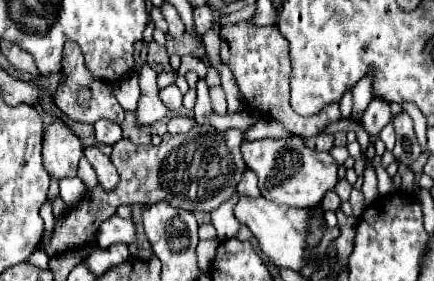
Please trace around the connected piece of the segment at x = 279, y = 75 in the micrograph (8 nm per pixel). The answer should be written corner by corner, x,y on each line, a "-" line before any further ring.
244,20
240,24
230,24
230,26
222,26
220,28
220,60
224,64
230,66
240,90
242,90
242,96
244,100
248,102
248,110
258,110
262,112
264,116
270,116
278,122
282,122
288,130
292,130
296,136
316,136
322,132
322,128
328,124
328,122
336,122
340,120
340,106
336,108
324,108
324,112
320,112
320,116
310,116
310,118
304,118
300,114
296,114
290,106
290,60
288,60
288,42
284,40
284,36
280,36
278,28
276,26
264,26
264,28
256,28
252,22

